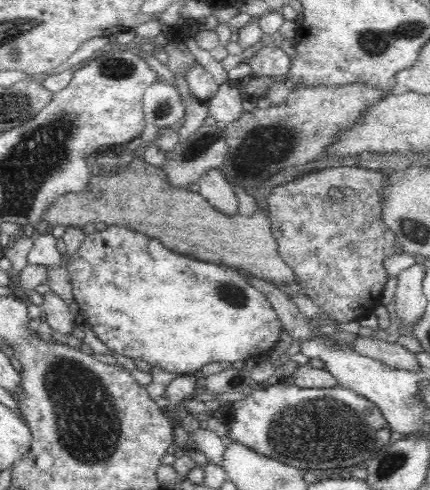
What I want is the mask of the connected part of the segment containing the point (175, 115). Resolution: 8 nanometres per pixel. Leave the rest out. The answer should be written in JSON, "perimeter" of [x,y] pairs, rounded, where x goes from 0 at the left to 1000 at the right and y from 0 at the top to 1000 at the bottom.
{"perimeter":[[[372,159],[349,176],[333,198],[337,247],[370,257],[374,265],[428,245],[430,216],[416,184]]]}

